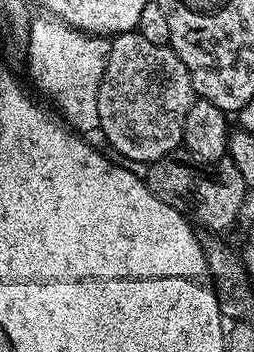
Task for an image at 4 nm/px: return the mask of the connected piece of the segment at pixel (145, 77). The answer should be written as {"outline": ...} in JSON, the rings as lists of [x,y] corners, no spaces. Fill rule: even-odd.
{"outline":[[[136,31],[120,33],[112,38],[108,53],[108,62],[104,67],[103,79],[100,81],[98,94],[99,131],[108,143],[123,157],[126,162],[150,165],[163,157],[174,154],[177,147],[184,142],[183,127],[187,111],[195,100],[193,84],[186,65],[170,46],[153,44]],[[153,65],[153,73],[145,69]]]}

